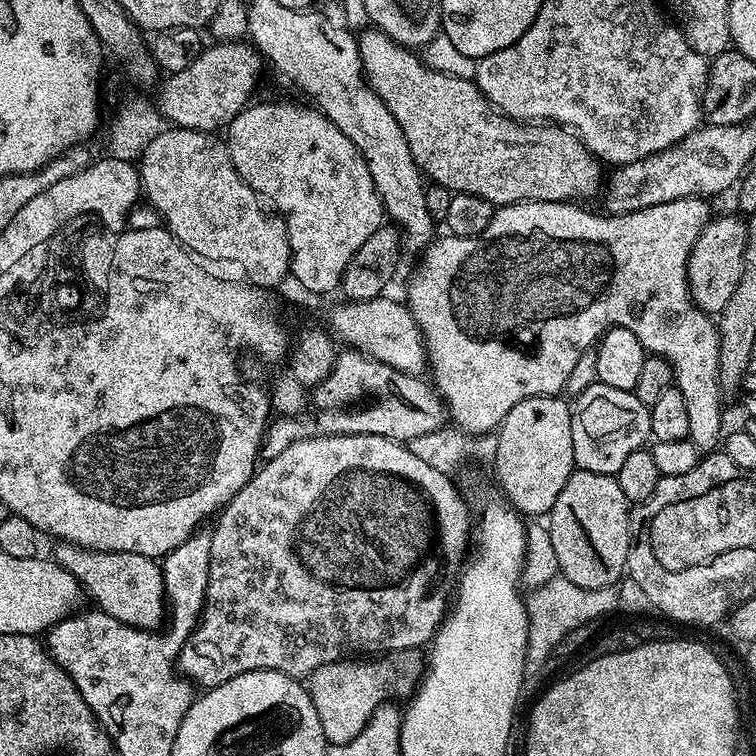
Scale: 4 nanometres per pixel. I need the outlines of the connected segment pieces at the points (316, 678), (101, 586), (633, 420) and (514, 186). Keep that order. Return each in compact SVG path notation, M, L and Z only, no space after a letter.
M414 648L390 652L379 658L335 660L314 670L310 677L310 691L314 710L318 710L318 722L322 722L329 745L345 744L350 738L362 734L378 706L407 701L419 688L425 671L425 657Z
M63 542L55 545L57 548L50 552L51 559L62 565L80 583L81 589L93 600L95 607L101 612L110 614L118 622L129 624L135 628L156 630L166 620L166 593L164 590L164 573L161 565L151 556L130 554L129 552L97 552L95 548L80 548L76 544Z
M597 382L575 397L571 410L576 468L615 474L629 454L649 443L650 408L636 397L635 391L614 390Z
M379 30L359 33L360 61L368 86L386 102L390 114L406 134L410 154L429 181L446 186L453 192L465 192L486 198L493 206L519 204L521 200L538 202L584 202L587 196L601 191L601 161L581 142L575 131L551 122L521 122L497 112L472 80L435 72L415 51L403 48Z

